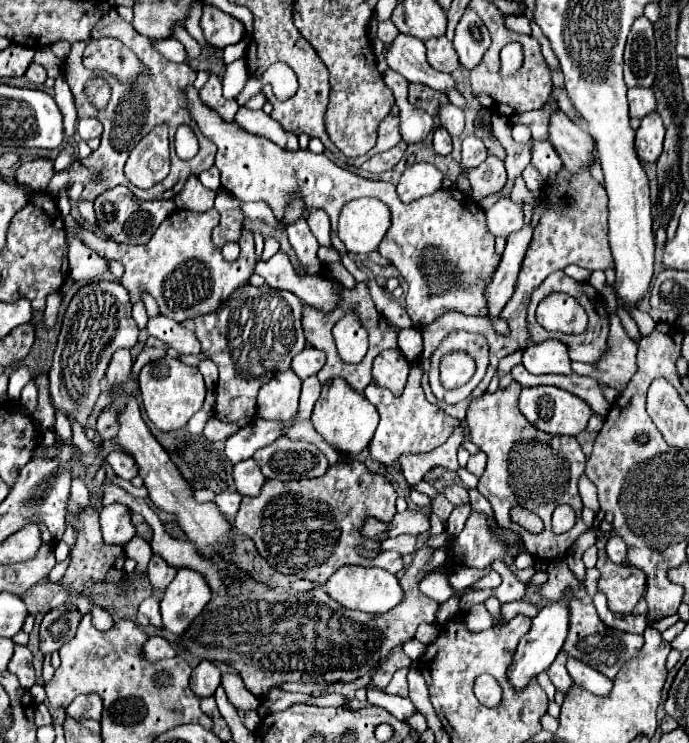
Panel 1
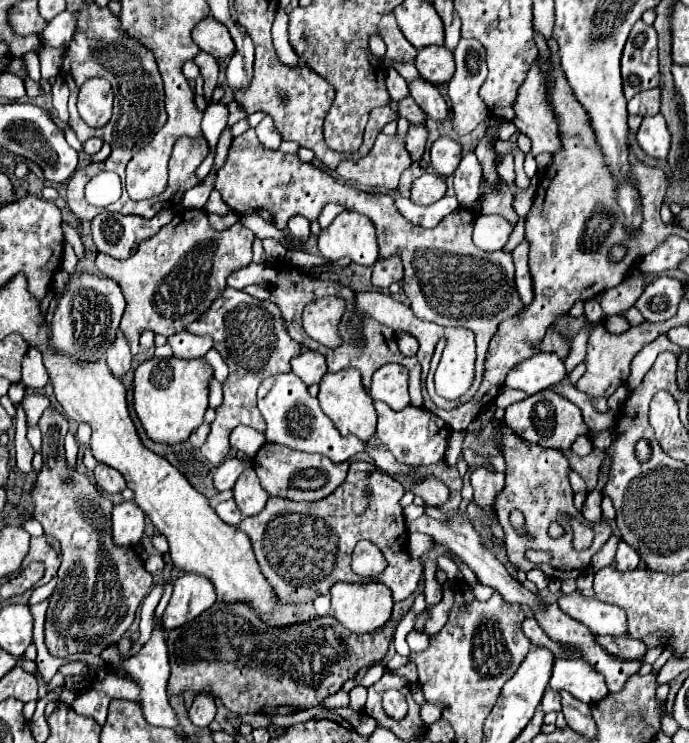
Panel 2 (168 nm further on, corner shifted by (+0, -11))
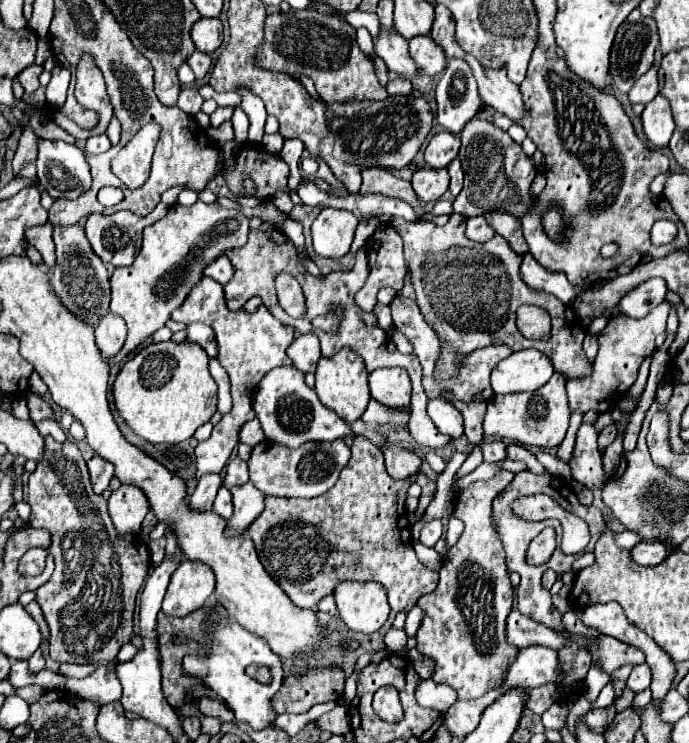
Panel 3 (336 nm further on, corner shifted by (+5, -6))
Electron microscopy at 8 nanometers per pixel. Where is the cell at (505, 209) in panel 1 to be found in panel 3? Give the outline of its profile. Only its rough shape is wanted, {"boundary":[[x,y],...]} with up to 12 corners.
{"boundary":[[483,216],[467,220],[465,236],[473,242],[493,238],[491,226]]}

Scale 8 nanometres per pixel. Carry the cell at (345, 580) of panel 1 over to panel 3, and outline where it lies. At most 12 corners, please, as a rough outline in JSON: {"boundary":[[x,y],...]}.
{"boundary":[[343,582],[341,620],[353,632],[377,632],[391,610],[383,586]]}

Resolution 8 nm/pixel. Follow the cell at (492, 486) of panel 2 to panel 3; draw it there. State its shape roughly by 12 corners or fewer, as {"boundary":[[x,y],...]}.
{"boundary":[[455,496],[465,530],[421,596],[417,648],[459,700],[503,682],[513,604],[491,502]]}

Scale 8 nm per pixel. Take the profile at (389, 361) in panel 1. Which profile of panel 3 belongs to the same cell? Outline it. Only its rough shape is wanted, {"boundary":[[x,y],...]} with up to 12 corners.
{"boundary":[[403,368],[369,374],[371,396],[387,408],[405,408],[411,382]]}

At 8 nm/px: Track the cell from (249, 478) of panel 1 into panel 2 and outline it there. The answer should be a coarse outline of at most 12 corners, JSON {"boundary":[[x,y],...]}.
{"boundary":[[248,467],[232,491],[244,517],[260,513],[268,493]]}

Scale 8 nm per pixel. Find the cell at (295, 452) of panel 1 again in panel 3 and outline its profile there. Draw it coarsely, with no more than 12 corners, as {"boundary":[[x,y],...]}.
{"boundary":[[261,442],[249,478],[263,494],[315,498],[349,462],[349,446]]}

